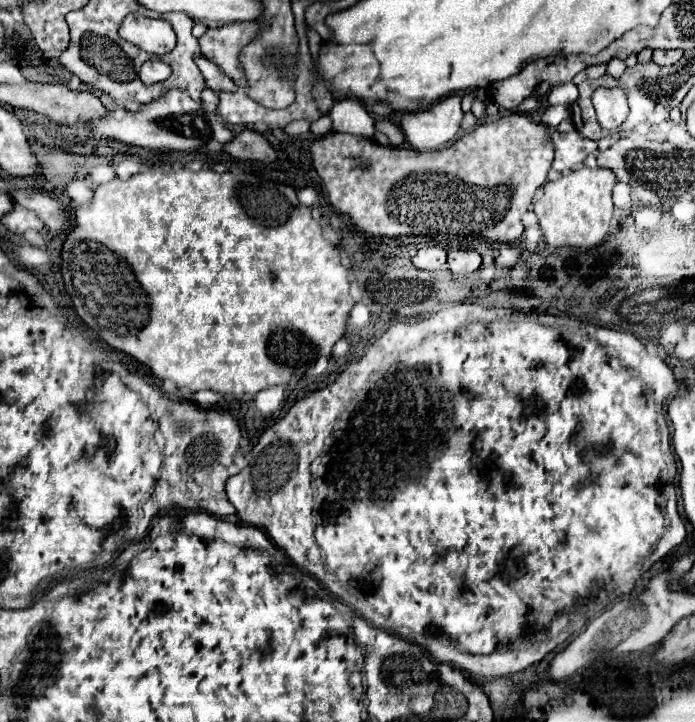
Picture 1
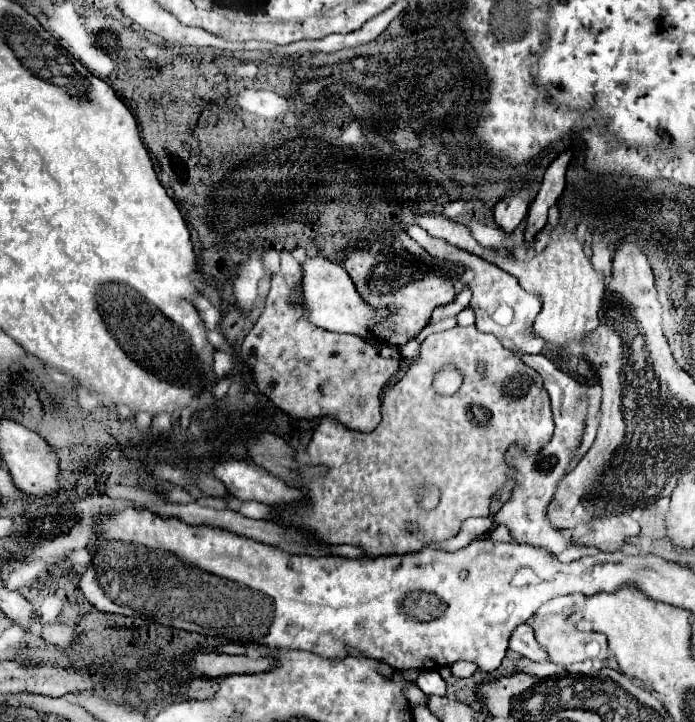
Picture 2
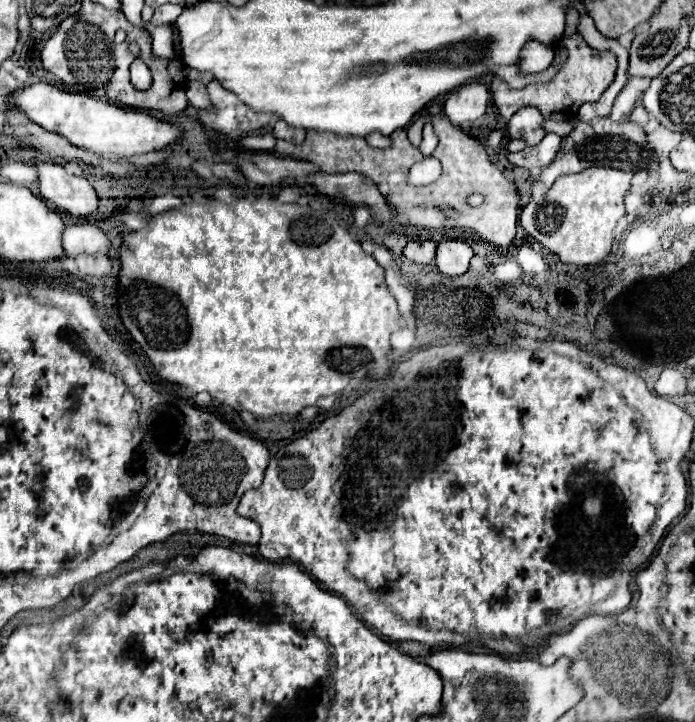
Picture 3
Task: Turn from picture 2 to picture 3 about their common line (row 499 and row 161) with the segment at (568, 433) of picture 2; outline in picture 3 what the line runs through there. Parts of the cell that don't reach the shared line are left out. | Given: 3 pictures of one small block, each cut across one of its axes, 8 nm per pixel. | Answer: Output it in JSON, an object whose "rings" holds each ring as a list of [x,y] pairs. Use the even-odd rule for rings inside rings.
{"rings":[[[550,132],[550,134],[546,134],[544,138],[542,138],[542,142],[540,144],[536,144],[536,146],[526,146],[524,150],[520,150],[520,152],[510,152],[508,154],[508,160],[514,164],[514,166],[520,166],[520,168],[526,168],[526,170],[530,170],[530,168],[544,168],[544,166],[548,166],[552,160],[554,160],[554,156],[556,156],[556,152],[560,150],[560,136],[558,134],[554,134],[554,132]]]}

